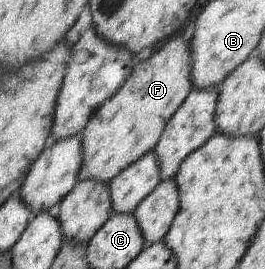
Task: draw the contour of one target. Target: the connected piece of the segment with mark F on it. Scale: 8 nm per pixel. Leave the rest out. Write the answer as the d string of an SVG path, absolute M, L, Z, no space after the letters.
M188 34L185 39L177 35L155 51L149 59L127 77L125 85L105 101L82 130L83 163L78 181L93 179L109 183L137 159L146 156L156 145L177 109L192 91L190 81L191 55Z

